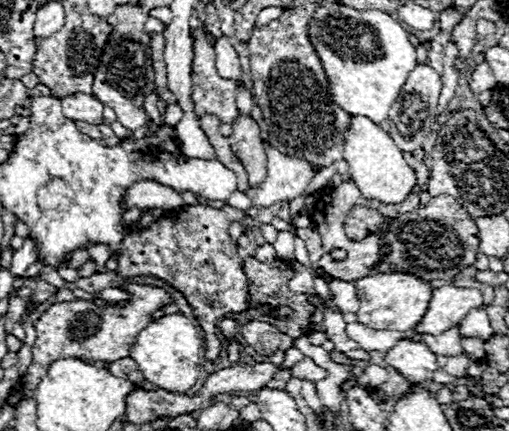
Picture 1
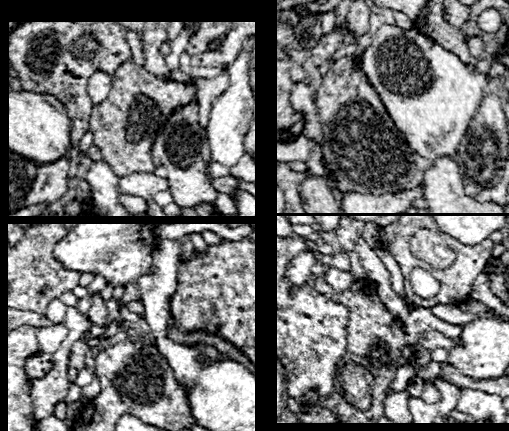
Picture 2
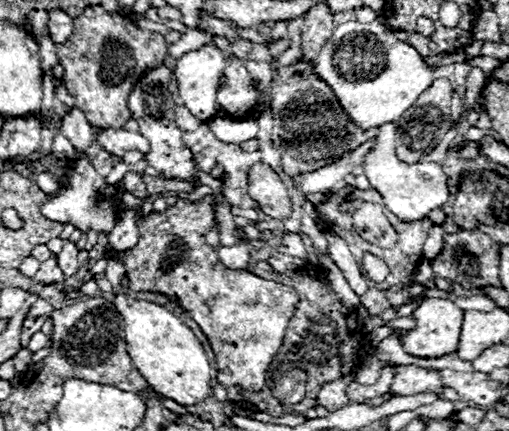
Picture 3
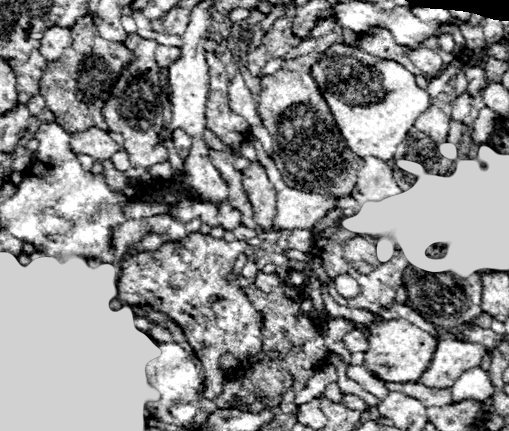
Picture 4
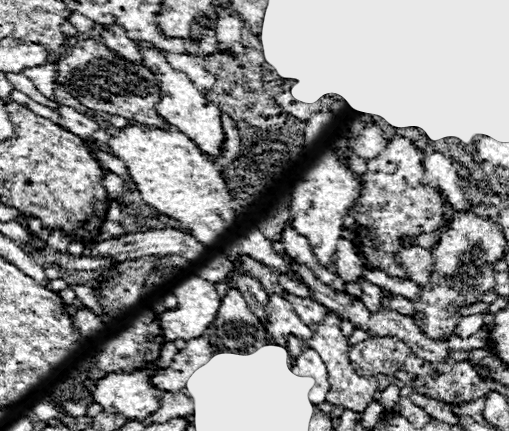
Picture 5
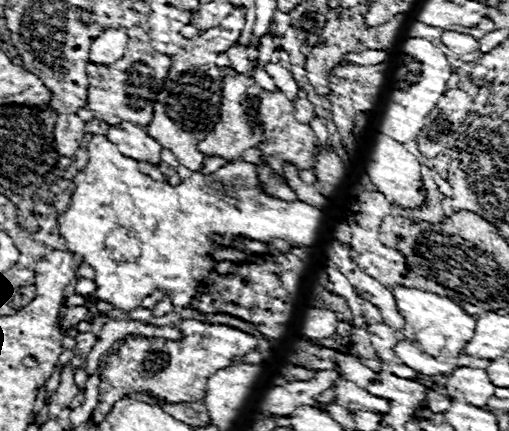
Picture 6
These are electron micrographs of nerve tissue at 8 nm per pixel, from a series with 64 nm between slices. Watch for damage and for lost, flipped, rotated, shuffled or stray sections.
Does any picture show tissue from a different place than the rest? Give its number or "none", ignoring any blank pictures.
5

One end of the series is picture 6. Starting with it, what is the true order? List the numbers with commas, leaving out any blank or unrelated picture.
6, 1, 4, 2, 3

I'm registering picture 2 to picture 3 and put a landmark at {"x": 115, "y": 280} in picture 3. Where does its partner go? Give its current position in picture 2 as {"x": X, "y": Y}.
{"x": 156, "y": 323}

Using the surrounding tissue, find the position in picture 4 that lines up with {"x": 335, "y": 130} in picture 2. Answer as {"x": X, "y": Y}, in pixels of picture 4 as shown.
{"x": 279, "y": 132}

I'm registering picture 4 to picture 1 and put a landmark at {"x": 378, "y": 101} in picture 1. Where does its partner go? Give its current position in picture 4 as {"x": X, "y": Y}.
{"x": 386, "y": 143}

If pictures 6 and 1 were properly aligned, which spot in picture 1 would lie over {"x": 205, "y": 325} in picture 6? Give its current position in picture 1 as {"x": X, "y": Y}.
{"x": 133, "y": 284}

